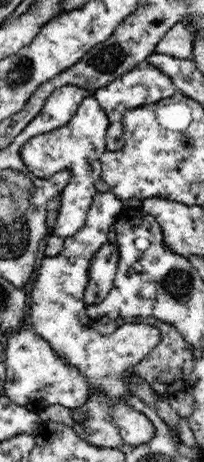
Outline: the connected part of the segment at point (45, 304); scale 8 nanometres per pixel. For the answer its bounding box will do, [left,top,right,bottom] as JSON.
[28,191,160,446]

